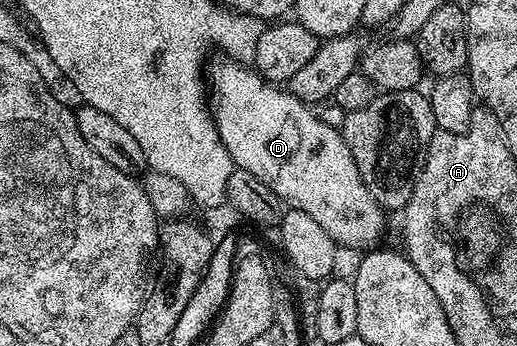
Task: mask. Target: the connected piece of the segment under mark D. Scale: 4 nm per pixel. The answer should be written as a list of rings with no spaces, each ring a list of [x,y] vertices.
[[[215,61],[208,70],[208,90],[208,105],[214,126],[218,129],[218,139],[224,148],[228,148],[237,169],[263,181],[289,209],[308,212],[308,216],[312,216],[312,220],[316,220],[316,224],[320,224],[337,245],[359,248],[371,245],[369,242],[381,232],[387,215],[363,184],[356,160],[352,160],[348,144],[335,127],[333,130],[324,119],[317,118],[310,111],[313,109],[303,104],[289,89],[267,82],[257,70],[240,62]]]

